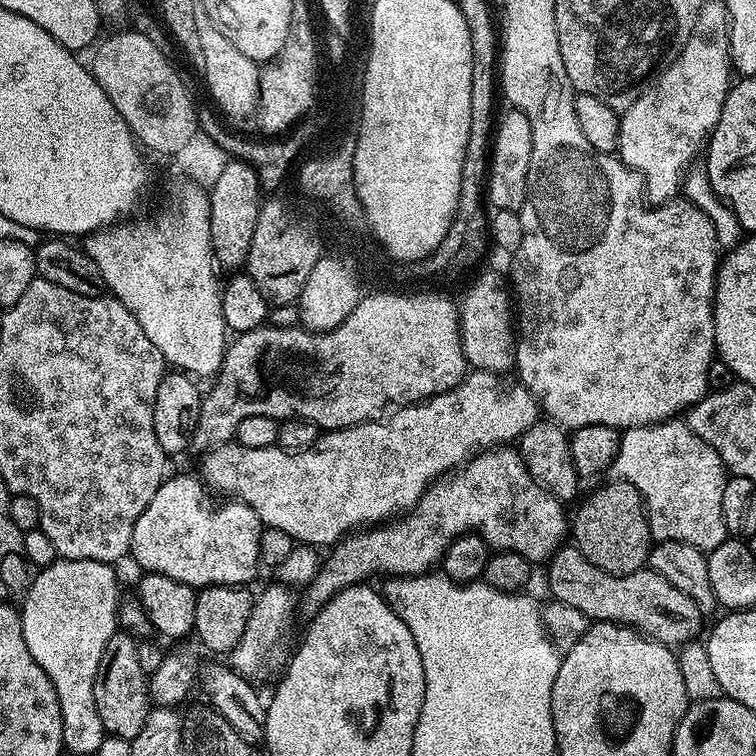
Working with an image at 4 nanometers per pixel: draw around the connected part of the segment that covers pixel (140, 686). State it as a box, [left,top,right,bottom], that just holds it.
[94,630,150,741]

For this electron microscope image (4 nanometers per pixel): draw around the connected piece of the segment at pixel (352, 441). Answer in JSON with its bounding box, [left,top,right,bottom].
[198,371,542,546]

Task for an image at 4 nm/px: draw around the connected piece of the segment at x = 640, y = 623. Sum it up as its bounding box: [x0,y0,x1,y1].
[547,546,702,646]

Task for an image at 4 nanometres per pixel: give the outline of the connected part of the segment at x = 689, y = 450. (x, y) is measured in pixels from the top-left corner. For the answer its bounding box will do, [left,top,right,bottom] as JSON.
[610,418,730,554]

